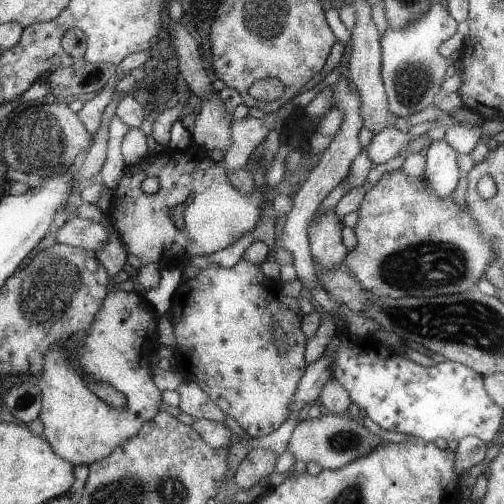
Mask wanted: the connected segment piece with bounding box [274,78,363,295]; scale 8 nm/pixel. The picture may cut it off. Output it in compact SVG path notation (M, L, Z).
M339 78L333 86L331 104L333 104L333 107L344 112L339 130L327 148L320 154L316 165L309 171L307 179L302 182L299 189L292 196L292 206L285 216L286 219L282 228L283 232L281 232L279 238L275 236L274 242L277 247L282 248L282 250L288 250L292 254L292 264L296 272L296 280L299 280L303 284L303 292L306 295L309 291L305 286L312 285L312 290L314 285L320 286L320 282L315 276L314 268L312 267L312 256L306 231L307 225L316 212L321 200L334 189L334 186L343 177L347 176L350 162L363 150L363 146L357 141L357 133L362 127L358 92L350 84L347 85L343 78Z

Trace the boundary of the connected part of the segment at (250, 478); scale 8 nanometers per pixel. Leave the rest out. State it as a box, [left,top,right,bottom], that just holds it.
[233,448,277,489]

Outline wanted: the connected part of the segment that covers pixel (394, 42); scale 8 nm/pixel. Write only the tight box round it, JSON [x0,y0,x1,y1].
[379,1,457,118]

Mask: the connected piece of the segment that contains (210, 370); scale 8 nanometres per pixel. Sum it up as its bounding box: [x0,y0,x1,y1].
[167,259,307,438]

